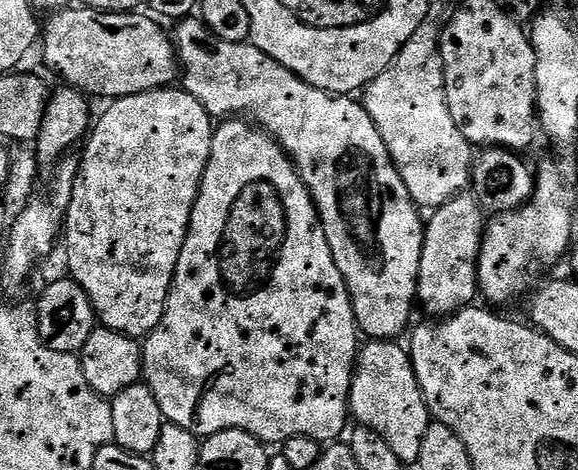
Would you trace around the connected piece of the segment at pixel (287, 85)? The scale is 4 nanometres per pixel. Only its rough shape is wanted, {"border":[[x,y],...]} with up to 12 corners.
{"border":[[200,17],[171,37],[210,118],[284,148],[358,331],[410,329],[426,223],[364,105]]}

